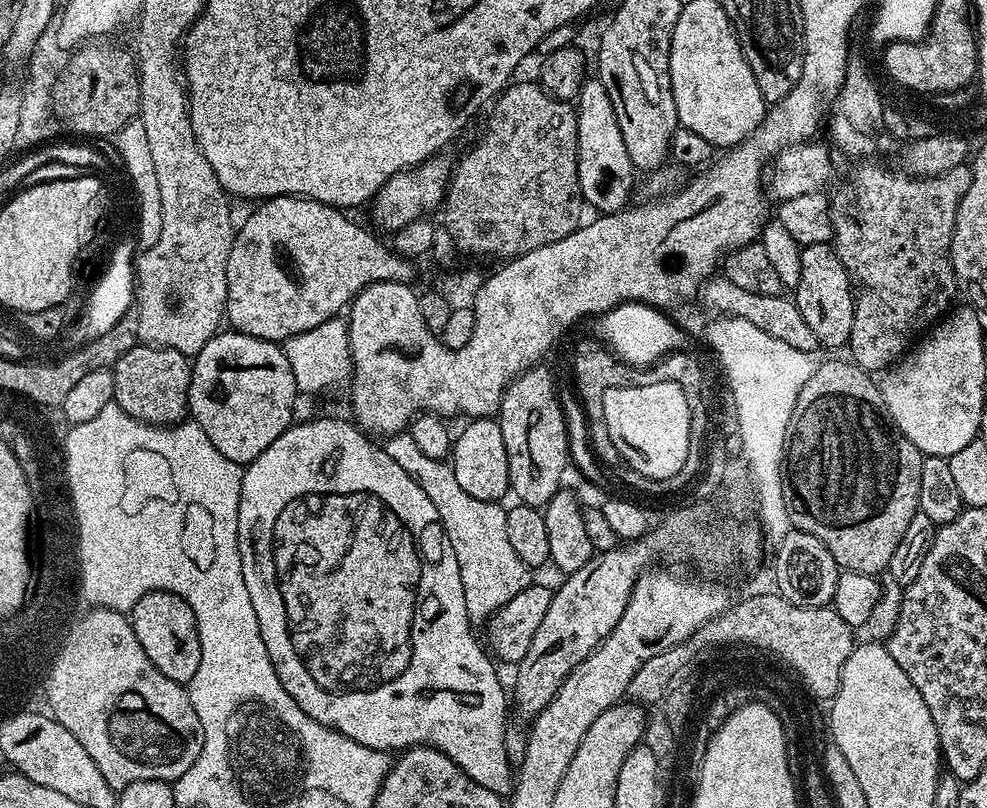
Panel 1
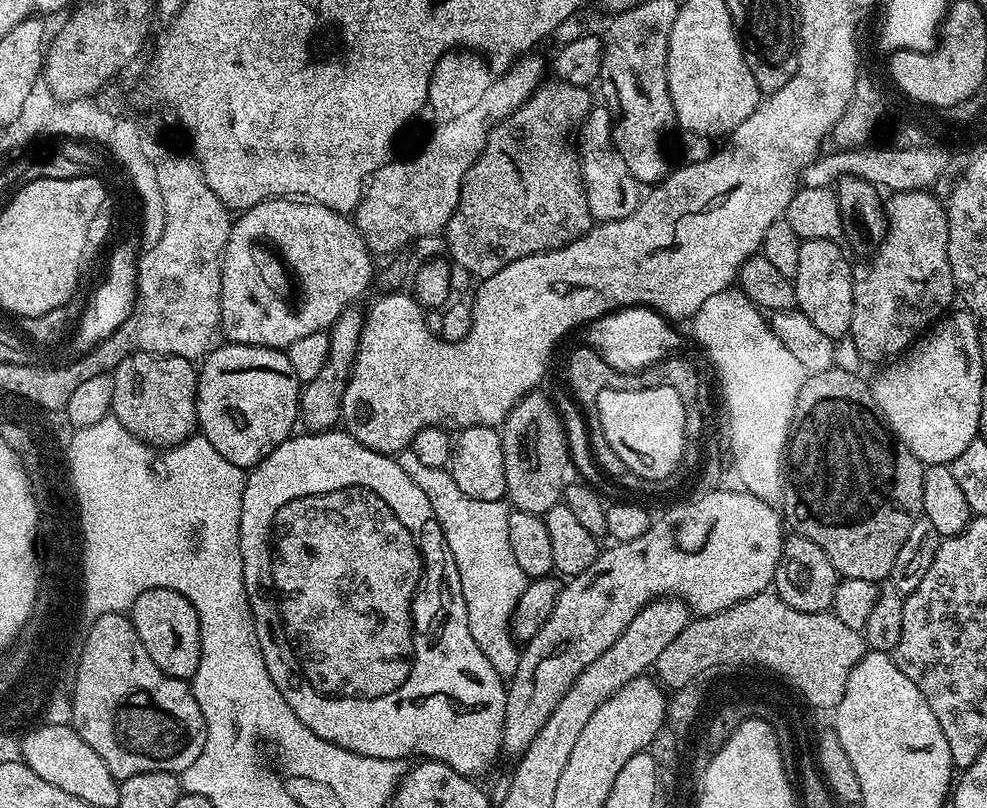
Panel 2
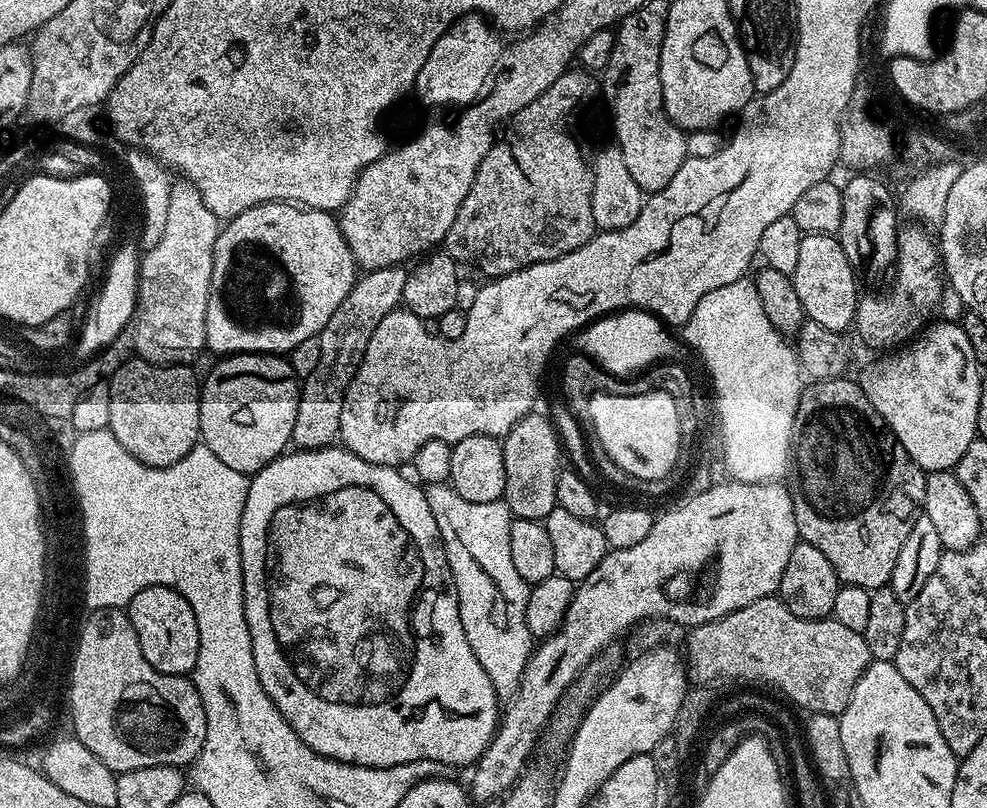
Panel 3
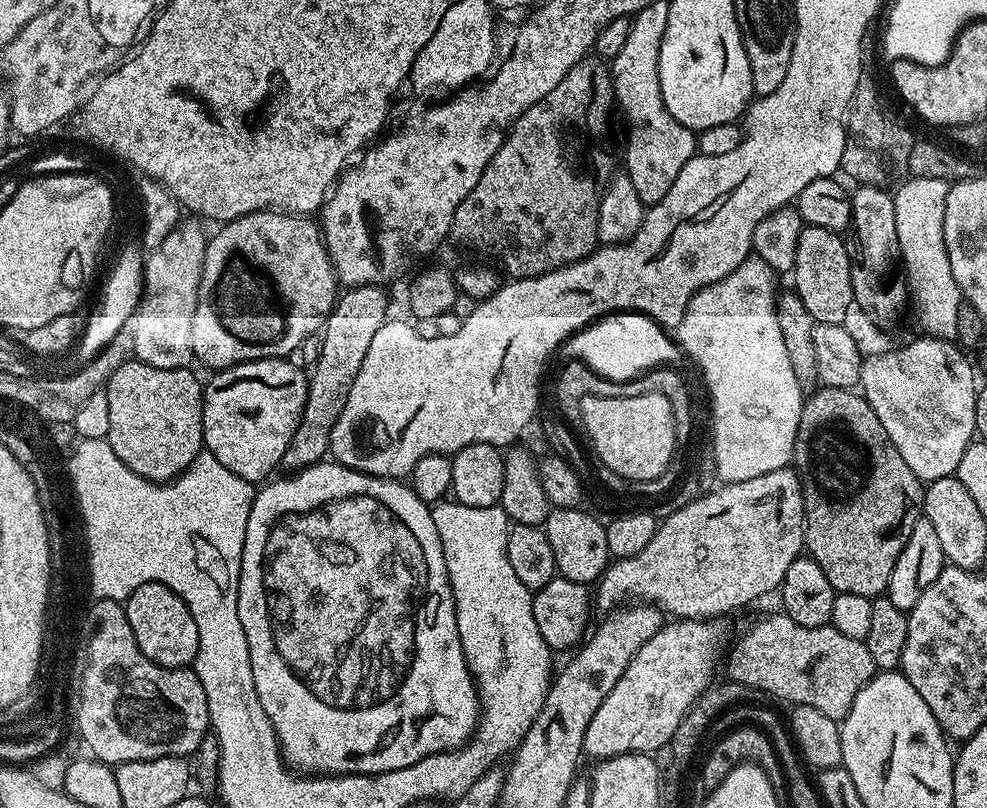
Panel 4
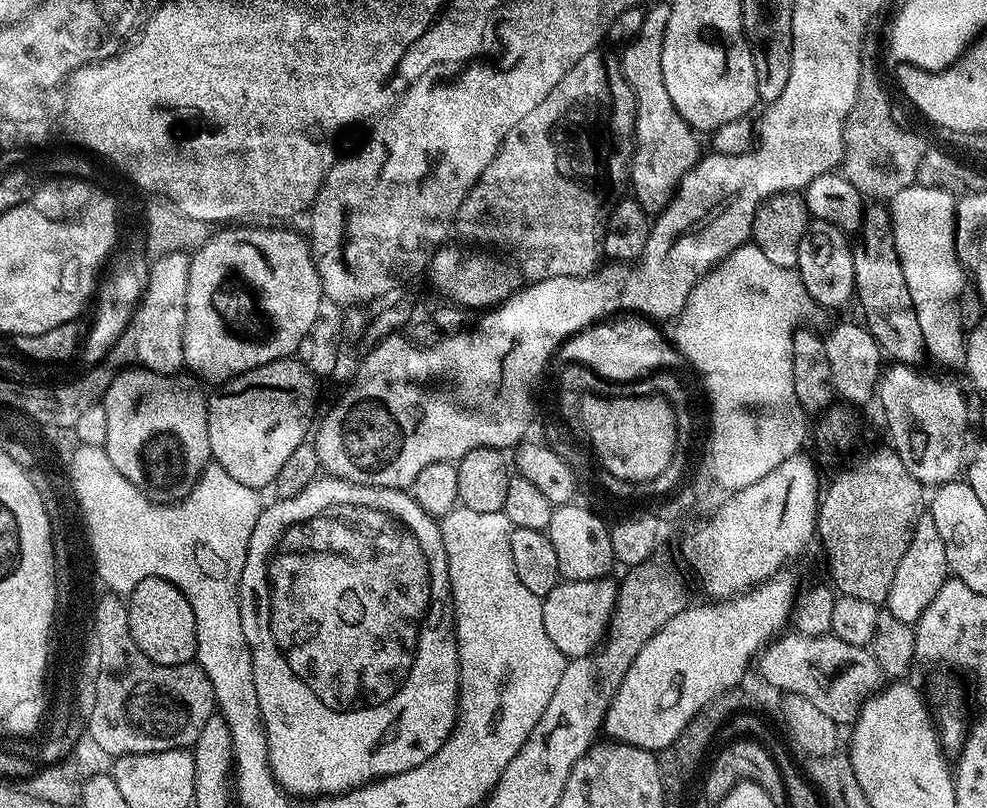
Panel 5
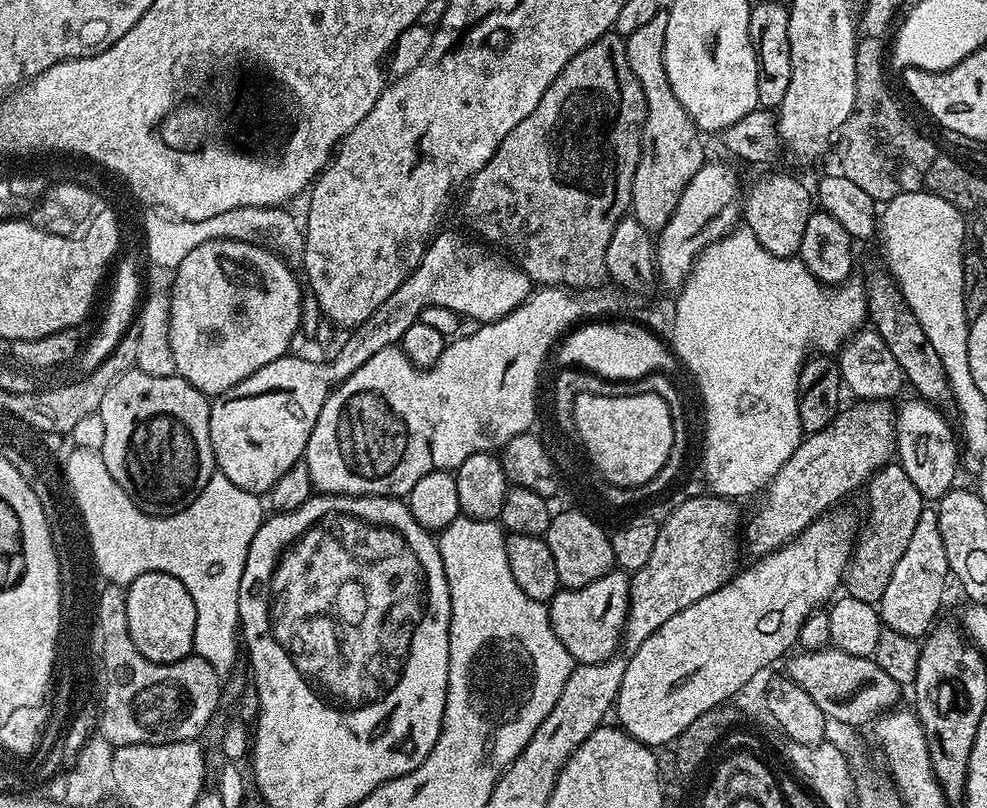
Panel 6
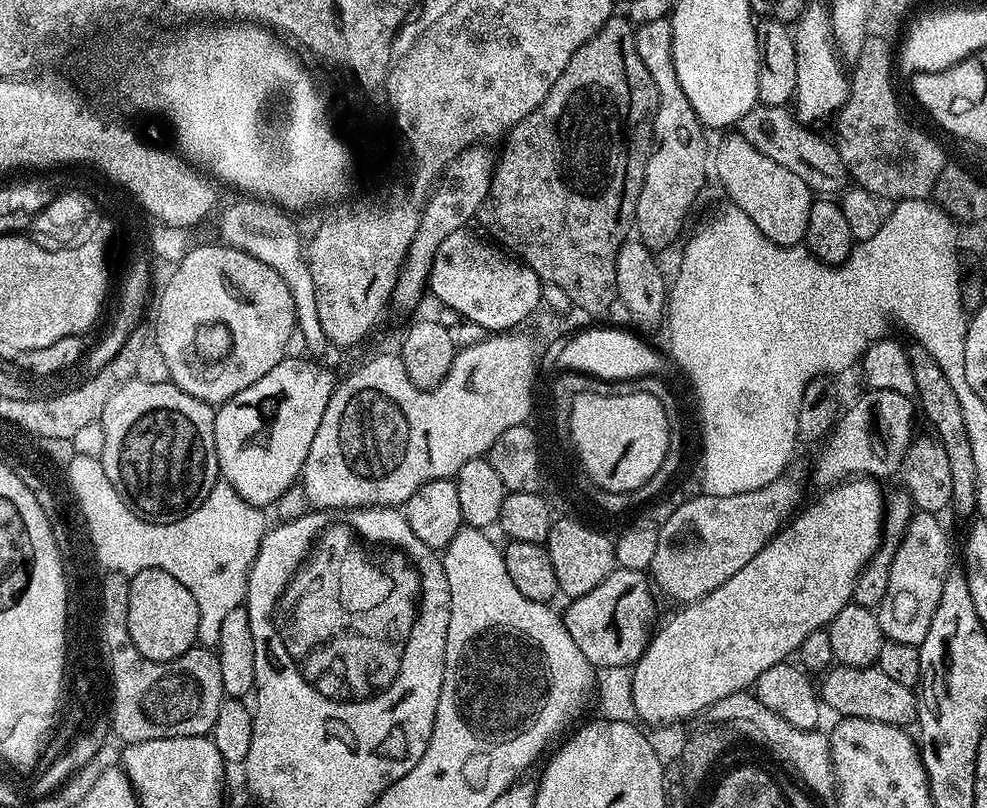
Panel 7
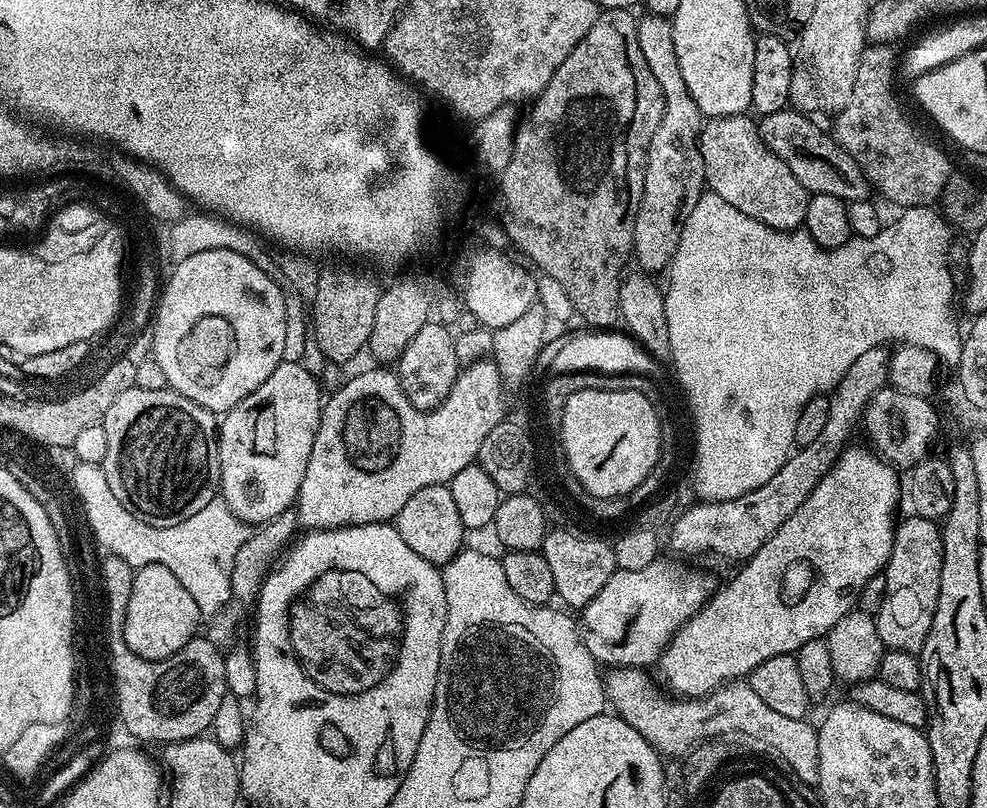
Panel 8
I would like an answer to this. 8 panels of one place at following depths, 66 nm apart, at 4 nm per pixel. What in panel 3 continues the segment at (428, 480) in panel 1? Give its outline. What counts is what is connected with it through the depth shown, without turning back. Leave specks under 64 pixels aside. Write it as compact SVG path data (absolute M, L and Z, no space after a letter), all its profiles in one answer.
M448 482L427 485L424 493L430 506L430 514L434 514L434 522L438 522L440 541L444 544L444 553L454 578L460 603L462 630L466 630L466 642L470 642L474 658L482 662L482 670L490 674L490 682L494 682L496 695L501 698L515 697L524 682L528 660L532 657L534 637L526 622L530 585L518 574L510 555L510 526L514 519L513 514L504 499L494 502L469 502L467 498L462 498L462 494L455 492Z

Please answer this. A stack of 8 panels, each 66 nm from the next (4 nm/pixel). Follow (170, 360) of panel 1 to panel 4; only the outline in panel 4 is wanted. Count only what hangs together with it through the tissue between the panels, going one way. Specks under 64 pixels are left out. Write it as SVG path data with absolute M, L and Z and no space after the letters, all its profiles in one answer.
M133 358L110 374L107 441L134 474L157 482L175 480L204 448L204 389L192 371L191 367L159 368Z

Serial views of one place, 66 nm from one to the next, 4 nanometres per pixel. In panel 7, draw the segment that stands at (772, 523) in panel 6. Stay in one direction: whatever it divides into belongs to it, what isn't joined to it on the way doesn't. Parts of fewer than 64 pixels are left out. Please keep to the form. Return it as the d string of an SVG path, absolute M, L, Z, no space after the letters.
M869 387L848 409L839 413L835 427L823 441L816 460L816 480L827 490L853 477L881 478L901 471L908 447L914 439L912 427L918 420L913 397L892 390Z

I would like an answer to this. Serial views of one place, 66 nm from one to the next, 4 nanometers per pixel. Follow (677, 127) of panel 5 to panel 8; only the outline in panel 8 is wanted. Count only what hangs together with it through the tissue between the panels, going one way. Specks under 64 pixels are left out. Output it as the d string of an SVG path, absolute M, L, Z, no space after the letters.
M641 15L636 22L638 30L638 46L646 58L646 66L650 66L654 78L658 78L658 86L662 86L664 109L662 122L658 122L658 130L654 130L654 138L650 142L648 161L644 167L644 185L642 198L638 206L638 214L634 218L634 238L632 239L632 256L641 269L648 274L663 273L669 267L678 250L678 238L682 238L682 226L686 226L686 218L690 218L690 210L698 206L698 198L706 191L704 179L704 163L700 149L700 129L702 117L694 98L690 98L690 90L686 86L686 78L682 78L682 66L678 66L678 54L674 54L674 30L671 19L667 16Z

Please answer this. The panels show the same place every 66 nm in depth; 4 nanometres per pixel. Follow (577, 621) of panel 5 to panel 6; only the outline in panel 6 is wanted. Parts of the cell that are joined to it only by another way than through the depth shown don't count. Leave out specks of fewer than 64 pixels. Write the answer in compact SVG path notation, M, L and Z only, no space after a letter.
M613 570L606 573L598 582L590 586L566 588L556 593L556 597L547 601L550 626L572 655L573 661L582 664L602 664L617 655L624 634L624 623L628 620L628 599L630 598L629 573Z

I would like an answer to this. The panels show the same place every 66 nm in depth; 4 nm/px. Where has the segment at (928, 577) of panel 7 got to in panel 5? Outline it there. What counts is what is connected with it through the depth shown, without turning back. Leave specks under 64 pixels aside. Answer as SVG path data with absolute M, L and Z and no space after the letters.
M922 515L914 526L914 534L910 538L910 546L906 546L906 554L902 554L902 562L898 562L898 570L894 573L894 582L890 582L890 594L886 601L886 610L894 614L901 622L915 625L916 619L926 610L950 573L946 562L946 546L942 546L942 537L938 534L938 526L934 526L934 518Z

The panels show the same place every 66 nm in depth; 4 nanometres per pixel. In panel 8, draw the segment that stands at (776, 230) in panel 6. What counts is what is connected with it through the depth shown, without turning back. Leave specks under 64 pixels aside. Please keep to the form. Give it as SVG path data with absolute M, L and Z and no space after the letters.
M747 115L738 116L718 116L709 119L700 129L700 149L702 150L702 162L704 163L704 179L707 187L718 198L725 202L730 202L730 206L735 206L737 210L742 210L742 214L750 214L758 222L770 226L779 232L794 232L803 225L806 218L806 206L808 205L808 193L794 178L794 170L782 162L782 158L775 156L762 142L760 129L755 119L747 120Z

